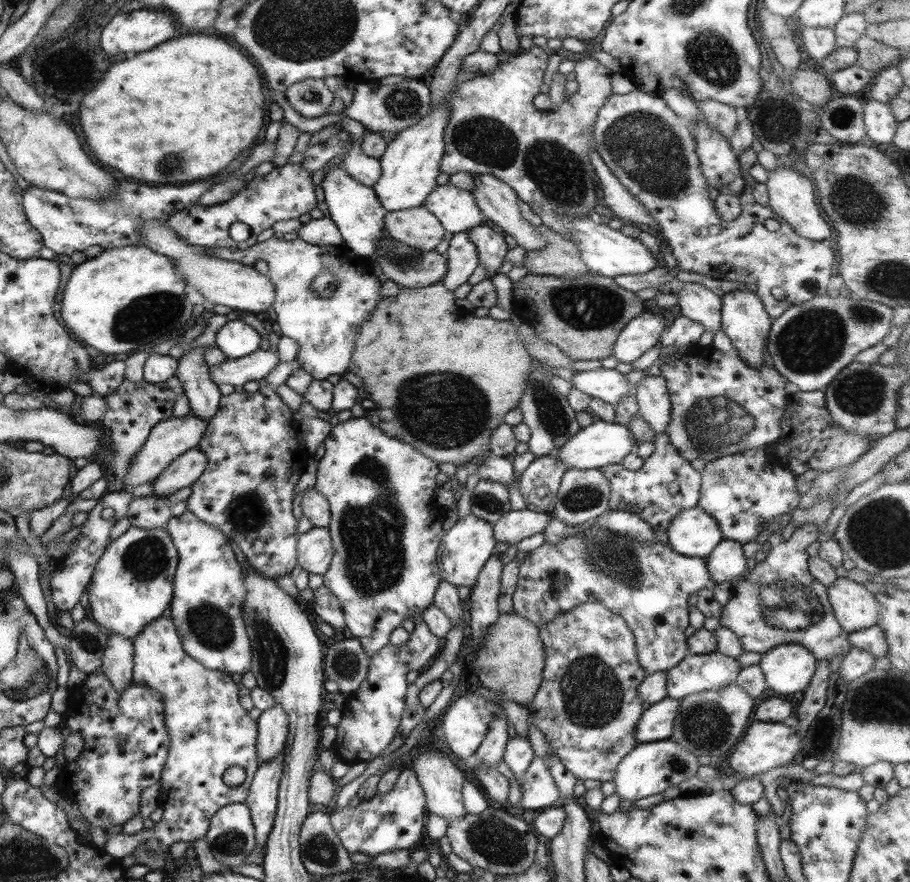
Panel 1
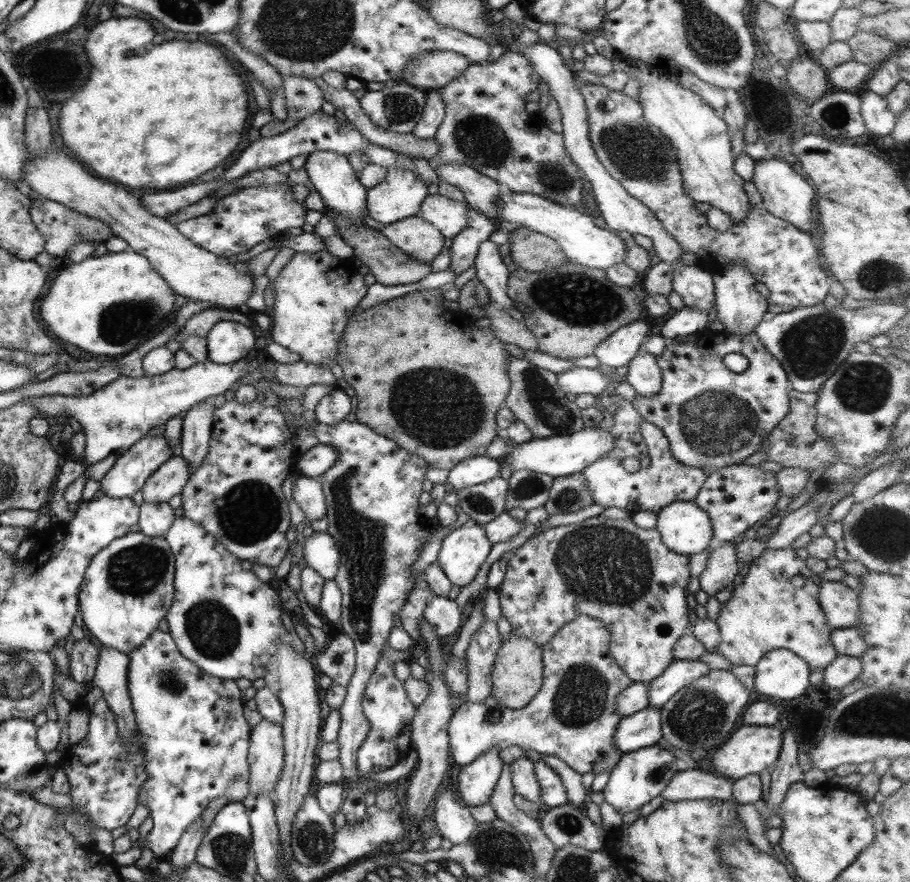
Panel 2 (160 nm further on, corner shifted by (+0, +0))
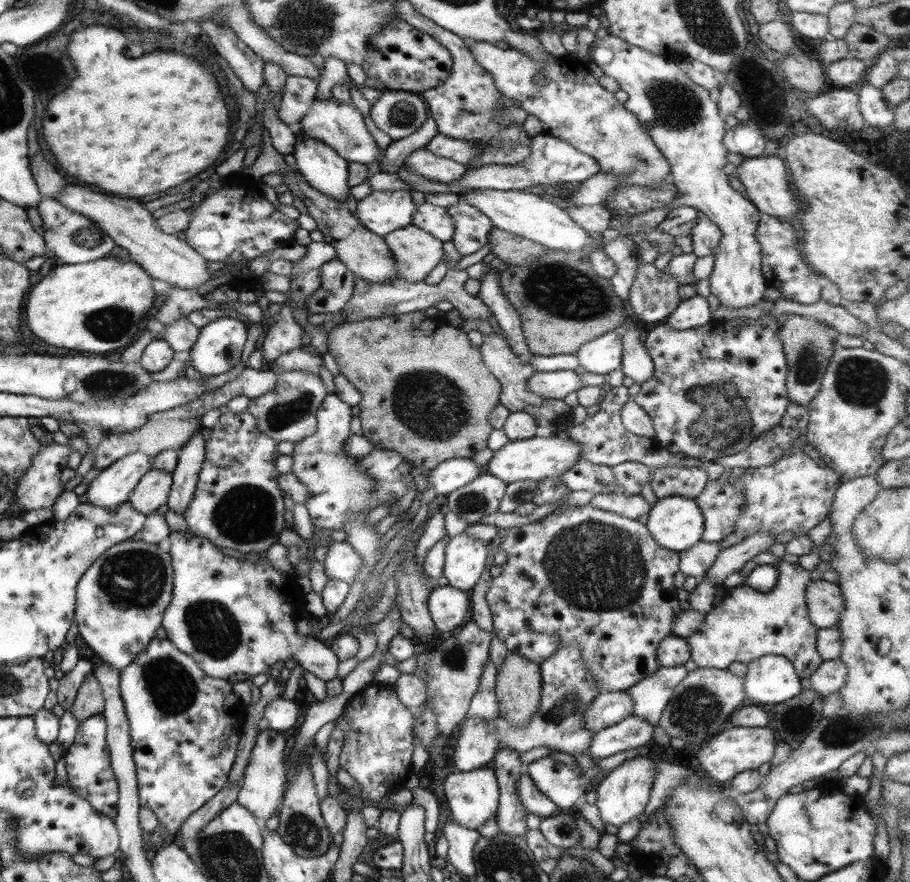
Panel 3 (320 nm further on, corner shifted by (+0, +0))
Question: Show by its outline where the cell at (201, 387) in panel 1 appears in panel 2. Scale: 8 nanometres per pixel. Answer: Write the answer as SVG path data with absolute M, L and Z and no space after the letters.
M205 400L189 407L182 418L180 456L183 457L191 472L201 464L207 454L213 412L215 408L212 400Z

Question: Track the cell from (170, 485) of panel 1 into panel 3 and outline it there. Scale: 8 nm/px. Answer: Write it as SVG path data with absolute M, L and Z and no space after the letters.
M150 468L141 476L126 502L133 510L147 516L167 503L171 484L172 476L168 472Z

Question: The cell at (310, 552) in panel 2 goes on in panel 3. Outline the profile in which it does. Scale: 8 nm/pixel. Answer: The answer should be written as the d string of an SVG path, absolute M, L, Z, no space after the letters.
M345 541L333 542L327 546L323 561L324 574L329 579L339 580L351 585L362 567L361 555Z

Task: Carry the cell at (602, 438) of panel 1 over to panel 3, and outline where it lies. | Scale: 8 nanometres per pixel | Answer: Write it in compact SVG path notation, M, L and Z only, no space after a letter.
M533 436L525 440L507 441L498 450L494 450L492 457L488 460L484 472L501 480L501 483L509 485L515 480L533 480L539 483L540 480L551 477L558 477L564 473L575 461L579 460L579 446L569 437L549 436L539 438Z

